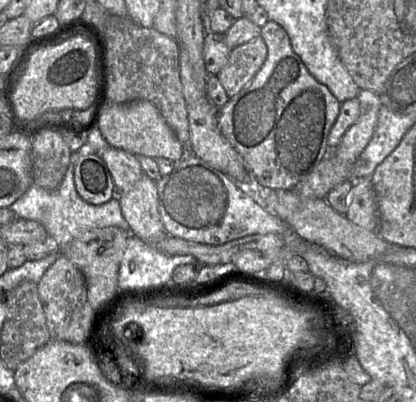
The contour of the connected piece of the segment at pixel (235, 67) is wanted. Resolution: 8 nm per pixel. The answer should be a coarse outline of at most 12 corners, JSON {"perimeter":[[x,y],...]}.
{"perimeter":[[259,36],[233,48],[217,74],[229,98],[267,57]]}

